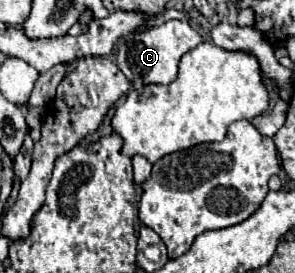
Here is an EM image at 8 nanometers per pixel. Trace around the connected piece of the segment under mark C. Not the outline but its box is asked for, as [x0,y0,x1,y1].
[117,20,201,84]

